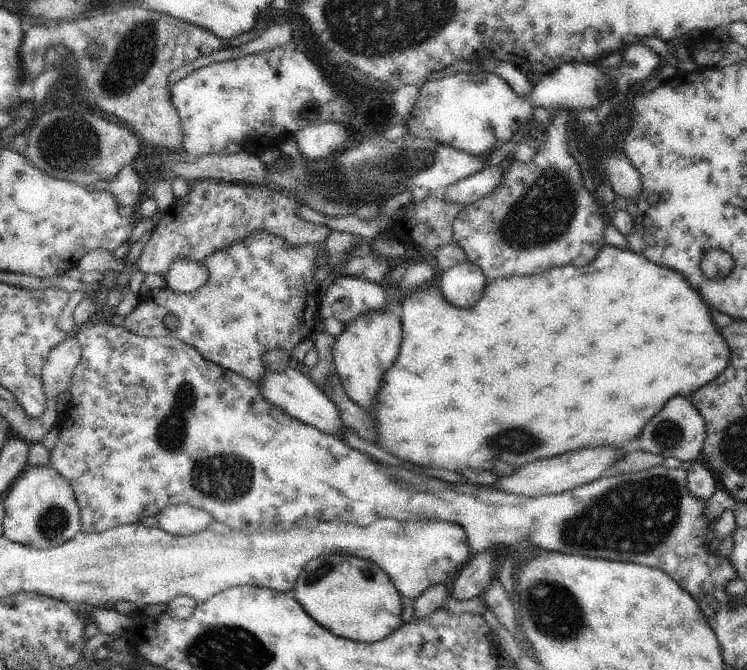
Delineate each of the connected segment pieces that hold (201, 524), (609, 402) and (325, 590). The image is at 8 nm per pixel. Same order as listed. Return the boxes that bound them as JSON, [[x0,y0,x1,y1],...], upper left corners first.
[[158,504,214,536],[367,243,730,472],[290,554,402,643]]

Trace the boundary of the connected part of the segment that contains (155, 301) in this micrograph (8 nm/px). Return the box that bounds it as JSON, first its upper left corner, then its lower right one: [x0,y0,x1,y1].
[124,230,320,382]

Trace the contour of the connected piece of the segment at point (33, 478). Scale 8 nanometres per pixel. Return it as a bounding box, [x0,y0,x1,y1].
[3,465,82,550]

